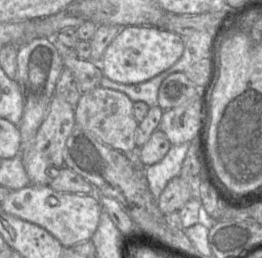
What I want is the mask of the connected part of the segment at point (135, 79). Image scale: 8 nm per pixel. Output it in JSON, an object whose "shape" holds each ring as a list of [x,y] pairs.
{"shape":[[[127,26],[106,48],[99,63],[103,75],[120,84],[139,84],[152,79],[174,65],[184,51],[183,38],[156,26]]]}

